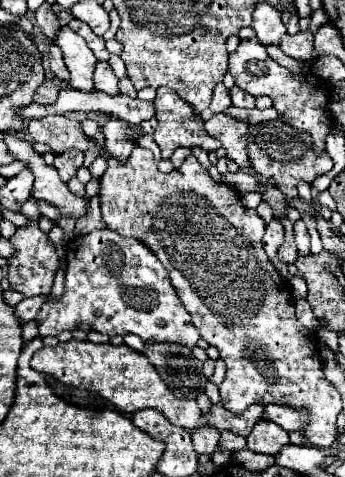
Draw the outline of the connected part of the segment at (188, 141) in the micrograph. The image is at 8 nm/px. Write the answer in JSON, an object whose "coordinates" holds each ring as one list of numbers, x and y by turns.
{"coordinates":[[160,87,154,105,158,127,152,137,162,149,162,159,168,159,176,147,198,145,208,151,216,151,220,147,218,139,204,129,204,121,194,115,192,107,184,103,176,91]]}

